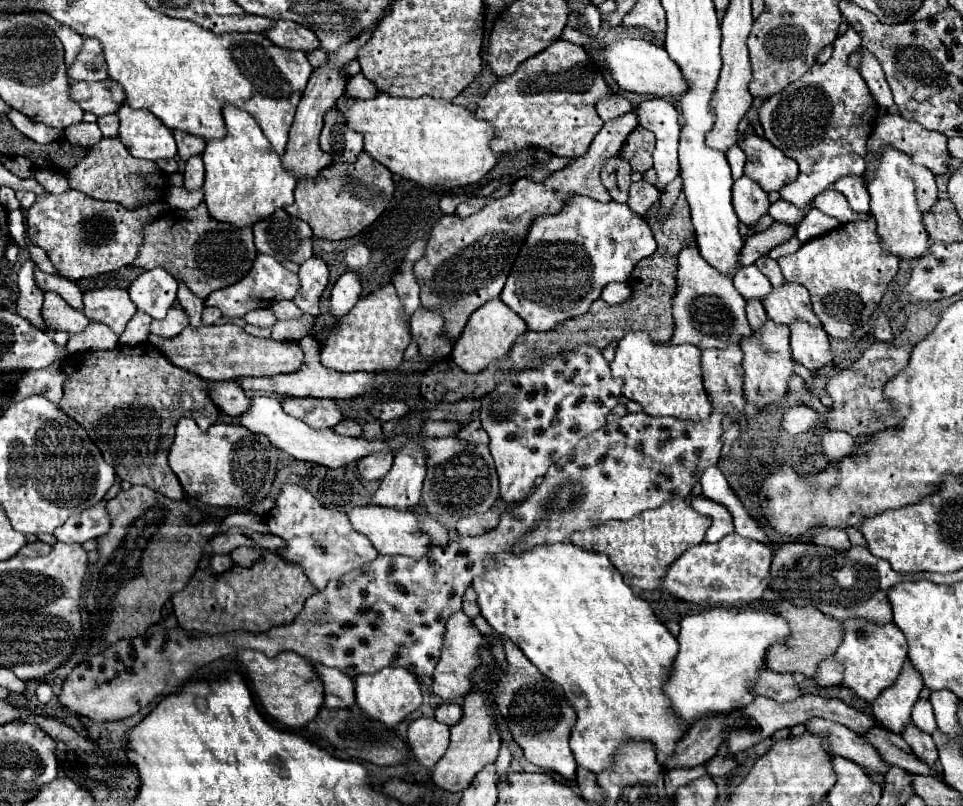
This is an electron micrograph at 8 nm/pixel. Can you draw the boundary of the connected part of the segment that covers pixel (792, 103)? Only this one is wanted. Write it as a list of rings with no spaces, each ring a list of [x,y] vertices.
[[[849,28],[833,42],[833,56],[825,64],[813,64],[801,80],[789,84],[783,92],[767,98],[759,112],[765,138],[785,156],[799,164],[795,182],[779,190],[781,200],[807,210],[813,198],[831,186],[839,176],[863,174],[865,164],[859,160],[867,152],[867,138],[873,132],[871,116],[877,112],[865,80],[849,64],[849,54],[861,48],[859,34]]]

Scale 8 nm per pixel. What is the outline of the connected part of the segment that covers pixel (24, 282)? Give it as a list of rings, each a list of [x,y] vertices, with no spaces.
[[[27,260],[19,272],[17,272],[17,288],[19,288],[19,300],[15,304],[15,310],[19,316],[27,318],[33,326],[45,328],[45,322],[41,318],[41,304],[43,304],[43,290],[35,282],[35,268],[37,264],[33,260]]]

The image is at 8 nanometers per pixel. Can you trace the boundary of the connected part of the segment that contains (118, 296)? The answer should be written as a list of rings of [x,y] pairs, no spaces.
[[[99,288],[83,294],[83,308],[89,320],[107,324],[115,334],[121,334],[127,322],[137,312],[129,300],[127,290],[121,288]]]

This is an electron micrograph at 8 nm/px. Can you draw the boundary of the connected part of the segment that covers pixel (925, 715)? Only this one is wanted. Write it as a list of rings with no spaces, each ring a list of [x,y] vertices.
[[[919,700],[913,708],[913,724],[921,730],[921,732],[927,732],[927,734],[933,734],[937,730],[937,724],[935,724],[935,716],[933,716],[933,710],[931,710],[931,704],[929,700]]]

